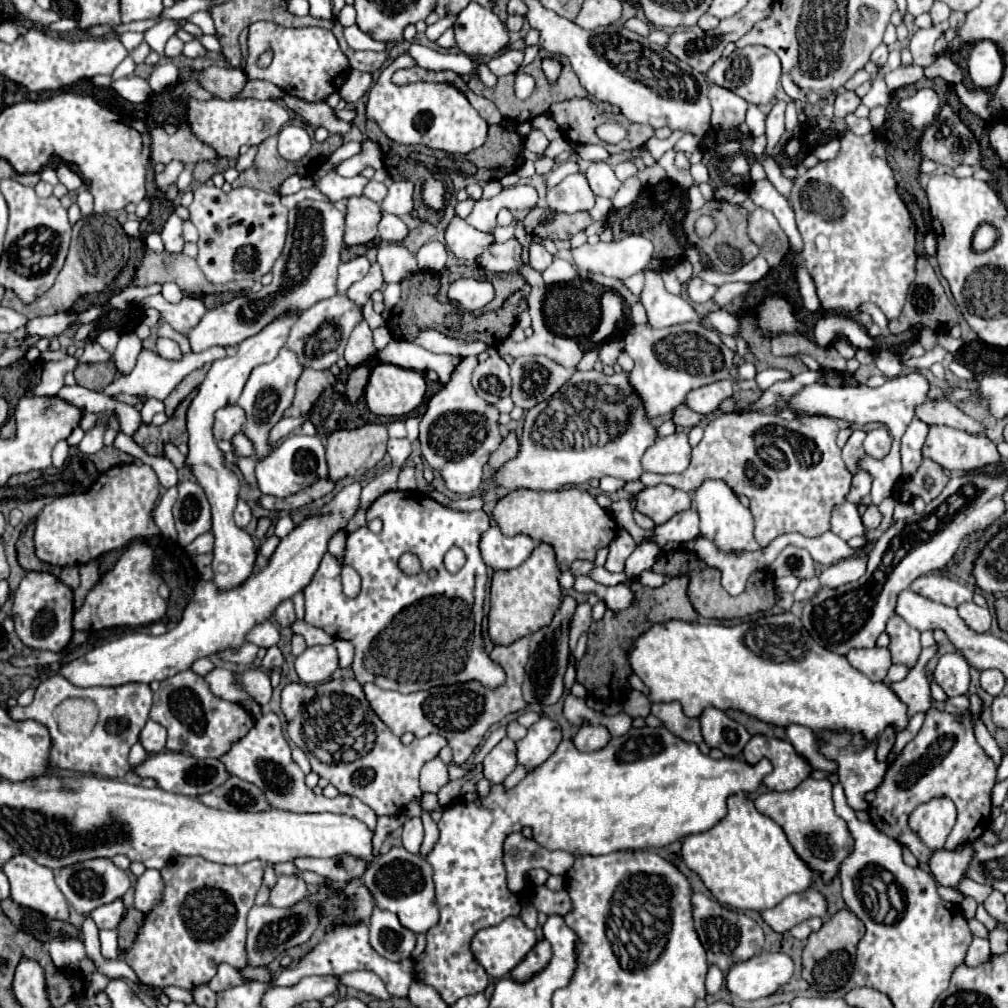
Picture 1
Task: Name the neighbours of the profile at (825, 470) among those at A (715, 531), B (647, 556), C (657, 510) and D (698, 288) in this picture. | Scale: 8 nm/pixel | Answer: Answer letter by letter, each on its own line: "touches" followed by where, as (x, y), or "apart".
A: touches (717, 480)
B: apart
C: touches (670, 485)
D: apart

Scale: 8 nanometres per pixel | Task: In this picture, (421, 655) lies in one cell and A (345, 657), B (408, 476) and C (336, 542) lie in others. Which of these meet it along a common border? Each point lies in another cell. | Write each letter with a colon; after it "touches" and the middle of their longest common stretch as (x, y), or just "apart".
A: touches (352, 645)
B: touches (406, 490)
C: touches (343, 553)

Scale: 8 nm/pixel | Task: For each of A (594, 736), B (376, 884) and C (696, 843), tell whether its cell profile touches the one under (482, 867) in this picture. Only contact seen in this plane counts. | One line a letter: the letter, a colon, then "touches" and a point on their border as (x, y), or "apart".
A: touches (587, 751)
B: touches (434, 894)
C: touches (717, 821)

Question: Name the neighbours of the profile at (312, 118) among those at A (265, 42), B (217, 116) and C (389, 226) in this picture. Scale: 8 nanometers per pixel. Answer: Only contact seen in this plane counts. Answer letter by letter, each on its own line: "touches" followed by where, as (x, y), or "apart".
A: touches (311, 101)
B: touches (285, 107)
C: apart

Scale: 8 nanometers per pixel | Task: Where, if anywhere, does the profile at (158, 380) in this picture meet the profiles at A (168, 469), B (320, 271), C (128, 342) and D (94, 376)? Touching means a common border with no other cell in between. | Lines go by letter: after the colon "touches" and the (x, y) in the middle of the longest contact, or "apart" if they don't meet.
A: apart
B: touches (208, 348)
C: touches (133, 367)
D: touches (109, 383)

